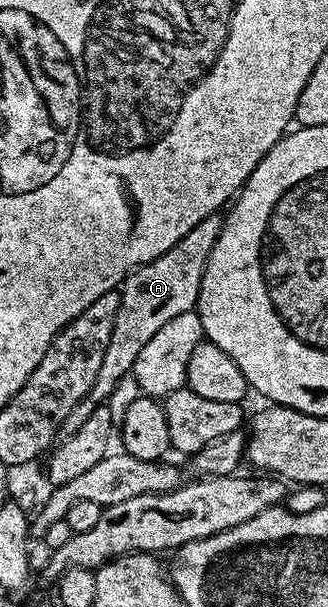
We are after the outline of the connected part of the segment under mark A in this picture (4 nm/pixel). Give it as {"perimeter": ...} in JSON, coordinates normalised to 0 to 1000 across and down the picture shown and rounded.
{"perimeter":[[[665,351],[622,357],[622,364],[610,364],[610,371],[585,371],[585,377],[573,377],[573,384],[561,384],[561,390],[549,390],[549,397],[512,410],[512,417],[488,417],[488,423],[427,437],[372,461],[360,479],[366,502],[354,509],[354,529],[341,535],[329,575],[317,575],[317,595],[305,595],[305,614],[293,614],[293,628],[271,652],[247,657],[192,694],[183,705],[192,718],[232,713],[232,707],[268,694],[284,677],[320,666],[341,641],[354,641],[354,628],[405,613],[415,588],[427,588],[427,575],[463,562],[463,554],[497,535],[512,535],[524,522],[549,522],[549,516],[595,511],[616,451],[659,390],[671,390],[680,366],[680,356]]]}

